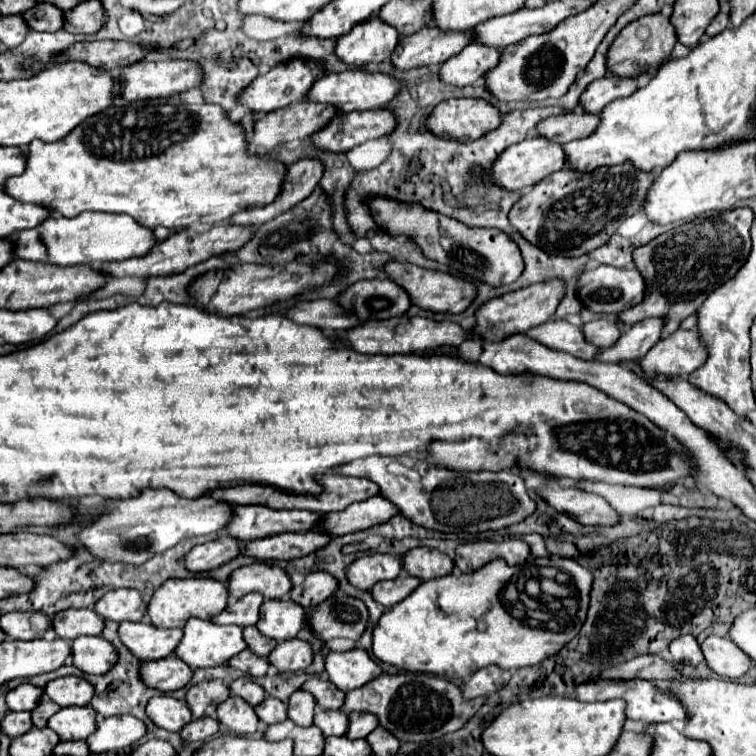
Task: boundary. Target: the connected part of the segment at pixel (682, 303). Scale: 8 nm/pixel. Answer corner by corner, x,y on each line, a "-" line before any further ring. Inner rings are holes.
738,207
732,211
698,217
686,223
680,223
666,233
658,235
646,245
634,249
632,259
636,269
646,281
642,303
618,313
618,323
632,327
634,323
658,317
666,319
662,337
672,335
680,321
688,315
694,315
706,297
718,289
722,283
730,281
738,269
746,263
750,253
750,225
754,213
750,207

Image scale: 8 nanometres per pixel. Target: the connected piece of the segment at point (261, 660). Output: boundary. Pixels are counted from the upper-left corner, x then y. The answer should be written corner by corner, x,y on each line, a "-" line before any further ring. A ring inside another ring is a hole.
244,649
242,653
238,653
238,655
234,655
230,661
228,661
228,665
230,667
234,667
234,669
240,669
240,671
244,671
244,673
252,673
252,677
264,677
266,675
266,671
268,671
268,663
266,663
266,657
258,657
258,655
254,655
254,653
250,653
248,649

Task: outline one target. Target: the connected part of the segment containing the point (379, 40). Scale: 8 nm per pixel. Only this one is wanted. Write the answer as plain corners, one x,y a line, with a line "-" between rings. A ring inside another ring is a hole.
370,19
370,21
358,23
356,27
352,27
350,33
338,37
334,55
350,67
366,67
368,63
382,63
390,59
396,47
396,41
398,41
398,33
394,31
394,27
386,27
386,23
382,23
380,19

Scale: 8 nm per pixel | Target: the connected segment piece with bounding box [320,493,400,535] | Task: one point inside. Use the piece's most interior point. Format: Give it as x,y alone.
377,510

